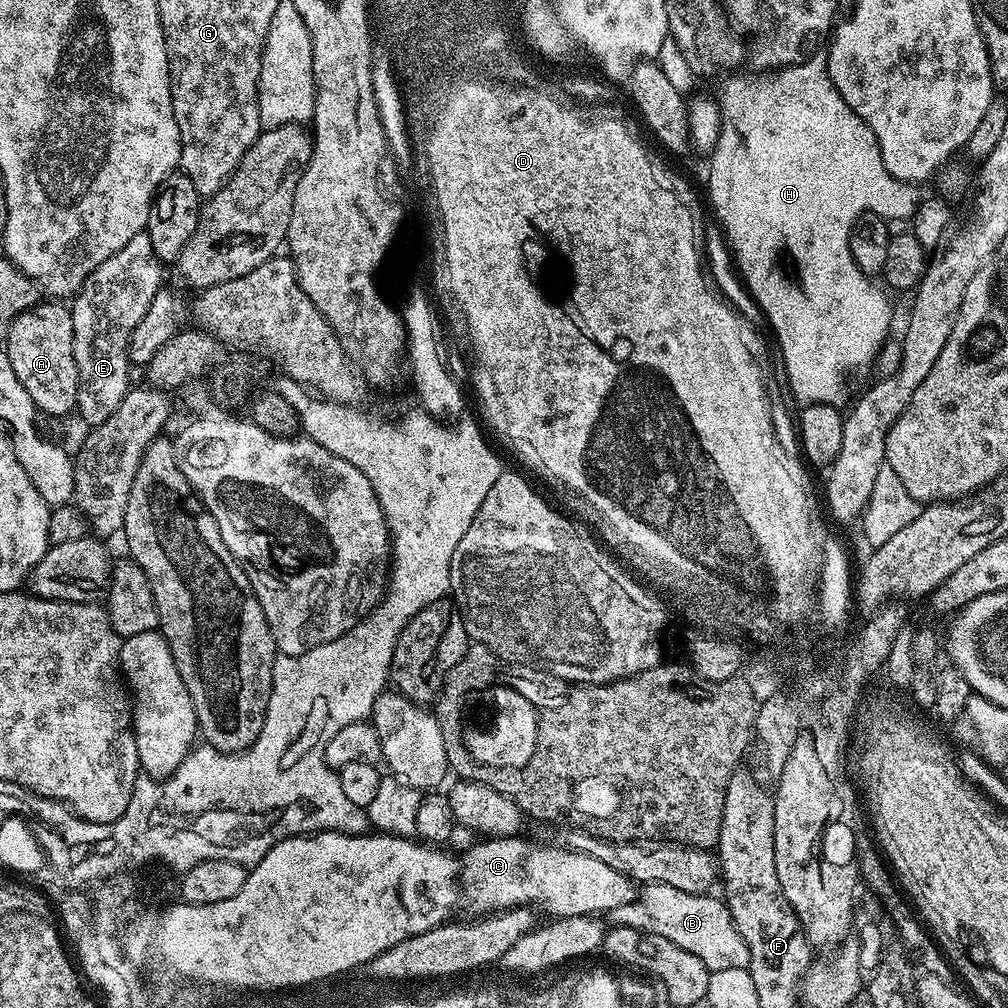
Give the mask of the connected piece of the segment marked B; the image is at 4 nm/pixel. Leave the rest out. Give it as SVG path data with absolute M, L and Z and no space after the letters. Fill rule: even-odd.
M662 883L647 884L639 891L637 899L640 908L652 908L652 912L644 912L644 924L636 920L636 929L668 938L695 957L702 958L703 964L712 973L747 968L749 951L746 942L733 924L728 905L723 899L714 897L712 894L692 895ZM648 916L656 916L656 920L648 920Z

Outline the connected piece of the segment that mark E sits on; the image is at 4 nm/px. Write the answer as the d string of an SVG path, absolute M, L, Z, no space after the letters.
M142 231L93 272L73 299L74 356L79 374L76 412L87 427L96 427L108 420L128 392L132 382L129 340L134 327L142 322L154 298L163 289L162 270L163 263L154 254L147 231Z

